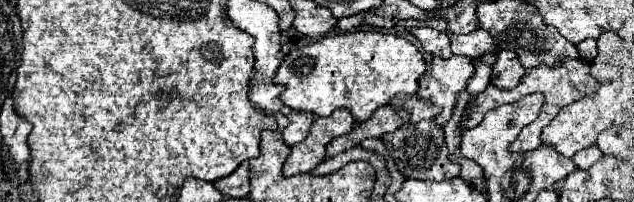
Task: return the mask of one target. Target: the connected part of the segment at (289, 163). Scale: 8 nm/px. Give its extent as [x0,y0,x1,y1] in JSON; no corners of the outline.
[283,109,353,175]

